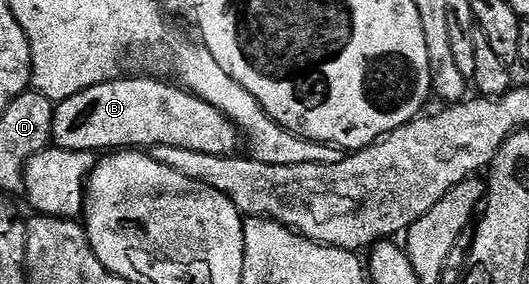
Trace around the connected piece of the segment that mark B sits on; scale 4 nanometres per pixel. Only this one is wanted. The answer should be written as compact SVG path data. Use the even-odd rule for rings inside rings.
M125 76L116 78L112 82L103 82L97 86L86 88L82 92L78 92L78 96L70 96L66 100L55 103L56 111L54 112L54 120L52 121L52 142L61 150L87 150L89 152L115 152L125 148L151 148L154 146L173 146L174 148L190 148L194 152L206 152L210 156L232 156L237 153L236 150L242 146L242 135L232 121L226 116L222 116L222 112L218 112L218 108L214 108L214 104L210 104L206 100L202 100L197 94L191 93L179 85L171 84L167 86L167 81L161 80L156 76L143 76L144 78L132 78L136 76Z

